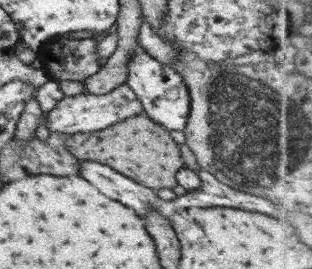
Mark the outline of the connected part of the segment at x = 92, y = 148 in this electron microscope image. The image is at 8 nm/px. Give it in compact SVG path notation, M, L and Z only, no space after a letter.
M146 114L136 115L134 118L128 118L124 122L110 126L106 130L71 134L66 139L65 145L76 158L108 164L108 166L116 168L120 174L124 174L148 188L172 189L177 185L176 173L185 167L180 157L180 138L175 134L170 136L170 132L164 126L148 120L146 116Z

